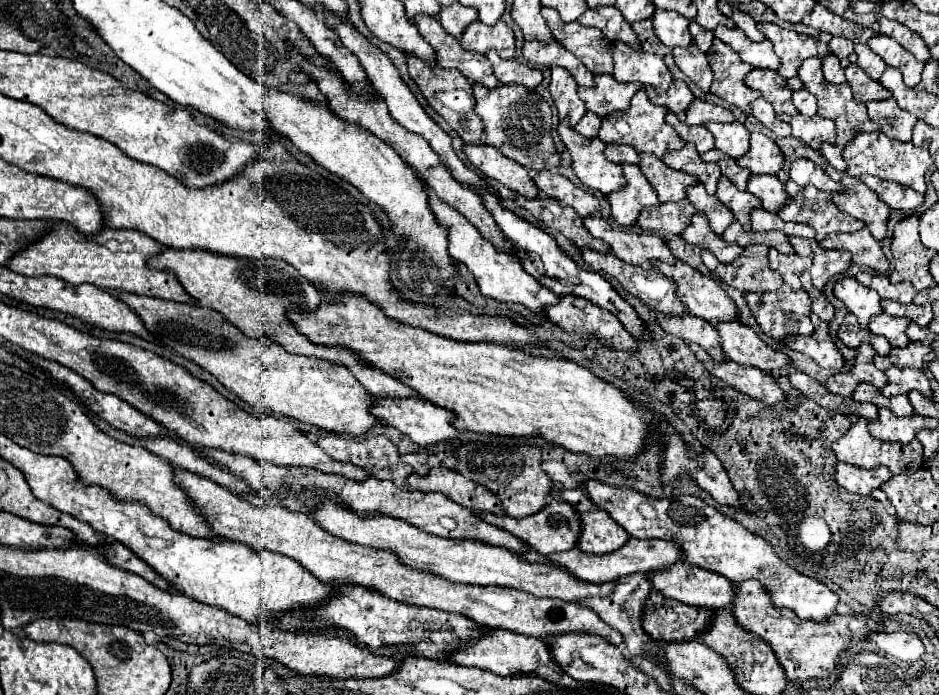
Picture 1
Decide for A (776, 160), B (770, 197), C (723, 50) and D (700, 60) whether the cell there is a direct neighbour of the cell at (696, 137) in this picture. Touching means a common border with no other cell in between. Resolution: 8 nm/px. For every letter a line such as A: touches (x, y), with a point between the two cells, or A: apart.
A: apart
B: apart
C: apart
D: apart

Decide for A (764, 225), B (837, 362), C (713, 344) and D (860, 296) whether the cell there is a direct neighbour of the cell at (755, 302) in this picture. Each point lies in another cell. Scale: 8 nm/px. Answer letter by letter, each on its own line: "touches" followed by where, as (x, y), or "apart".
A: apart
B: touches (804, 336)
C: apart
D: apart

